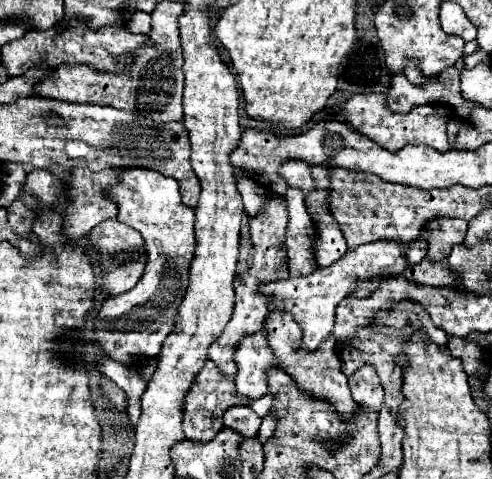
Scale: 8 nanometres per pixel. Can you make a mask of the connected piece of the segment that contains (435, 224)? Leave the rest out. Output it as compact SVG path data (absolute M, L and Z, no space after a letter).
M436 218L436 220L430 220L420 230L420 234L428 242L426 258L430 258L432 262L442 262L444 258L448 258L450 250L456 244L464 242L466 230L468 230L468 222L460 220L460 218Z

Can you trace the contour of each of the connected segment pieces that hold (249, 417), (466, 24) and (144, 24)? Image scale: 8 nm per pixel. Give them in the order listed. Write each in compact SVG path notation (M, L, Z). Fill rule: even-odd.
M232 408L224 412L224 424L242 438L256 438L262 418L252 408Z
M442 2L440 6L440 22L442 22L442 28L448 32L448 34L456 34L460 38L464 38L466 42L470 40L476 40L476 26L468 20L468 16L464 14L464 10L454 4L454 2Z
M134 12L128 20L126 28L134 34L148 34L150 32L150 14L148 12Z

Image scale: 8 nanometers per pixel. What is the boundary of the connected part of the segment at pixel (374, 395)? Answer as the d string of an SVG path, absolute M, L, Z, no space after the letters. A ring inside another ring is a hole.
M364 366L360 370L356 370L350 380L350 392L352 398L362 406L362 408L372 408L374 412L380 412L382 408L382 400L384 400L384 388L374 372L374 368Z

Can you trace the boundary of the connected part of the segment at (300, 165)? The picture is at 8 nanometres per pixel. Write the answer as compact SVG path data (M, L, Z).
M286 160L280 166L280 176L286 180L286 184L290 188L298 188L302 190L302 194L310 194L312 190L316 190L316 180L312 178L312 164L304 162L304 160Z

